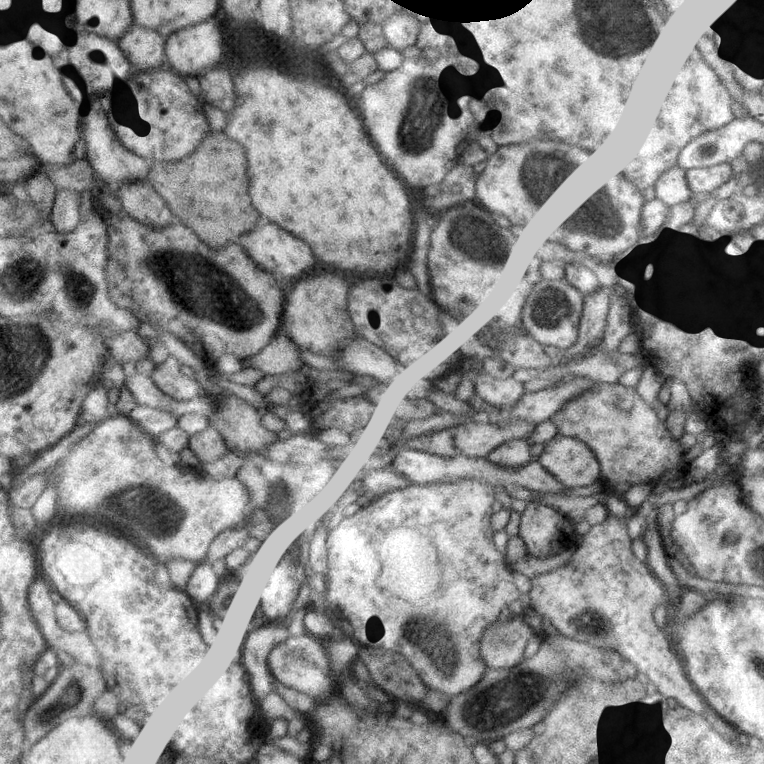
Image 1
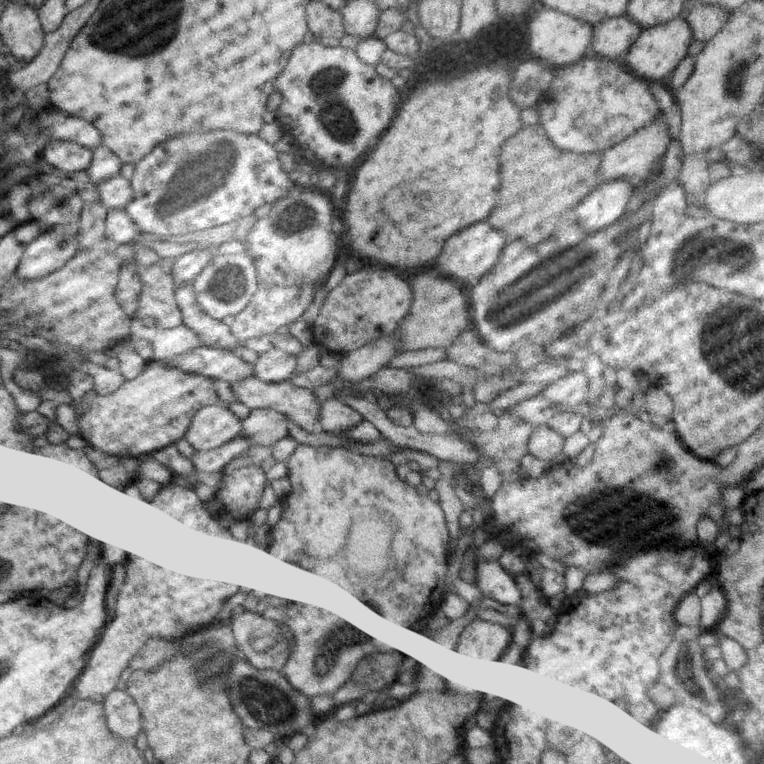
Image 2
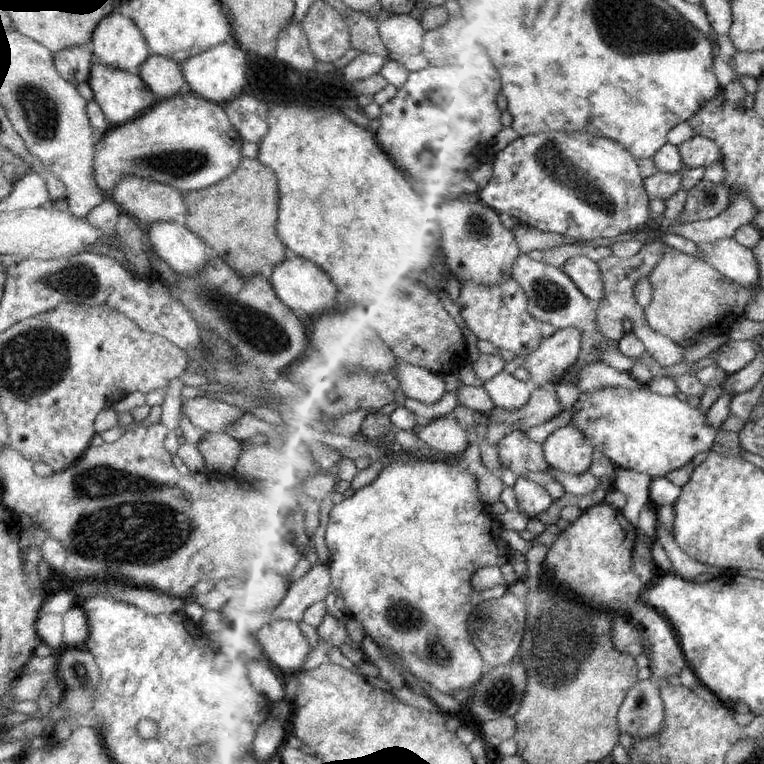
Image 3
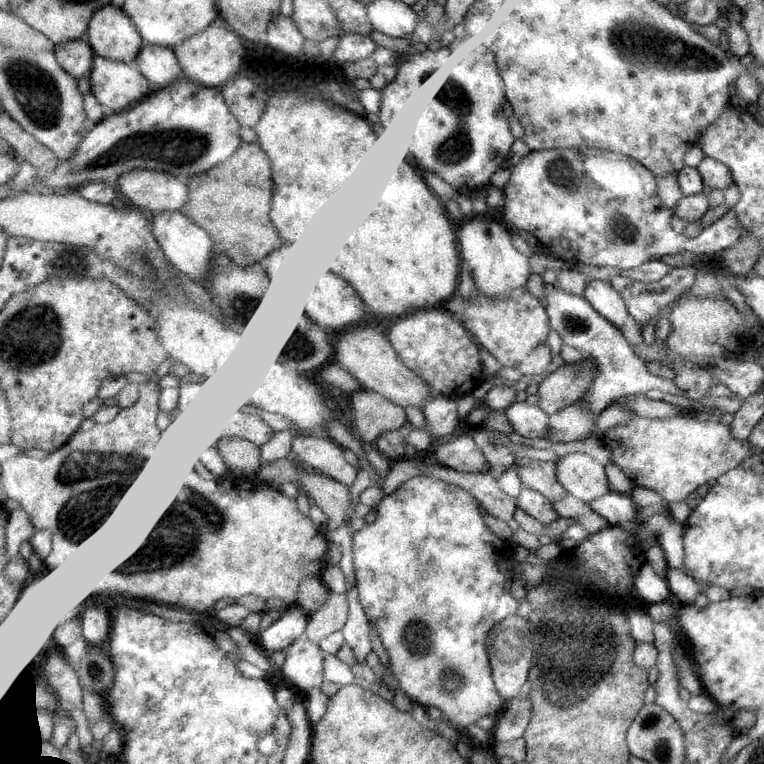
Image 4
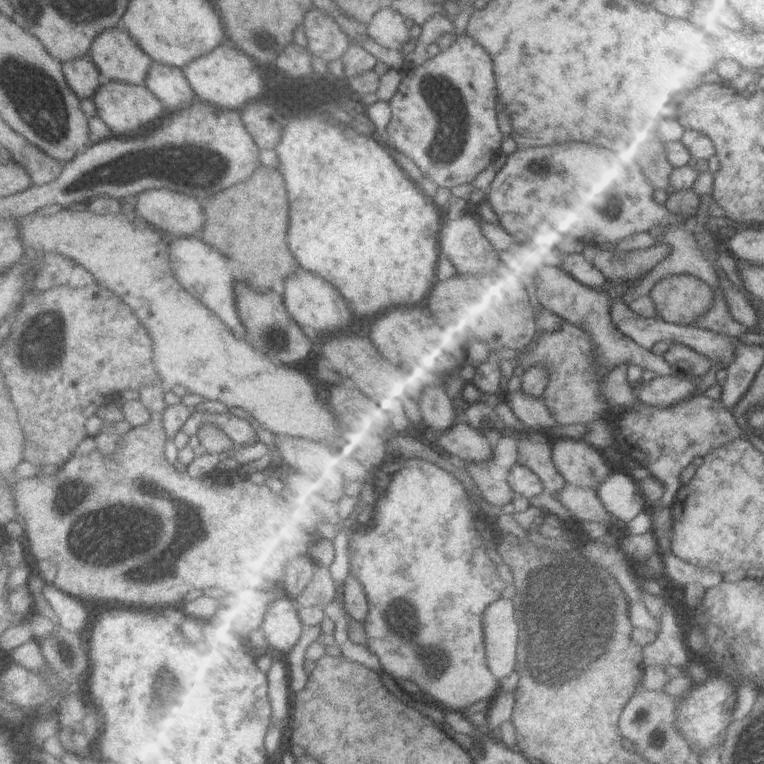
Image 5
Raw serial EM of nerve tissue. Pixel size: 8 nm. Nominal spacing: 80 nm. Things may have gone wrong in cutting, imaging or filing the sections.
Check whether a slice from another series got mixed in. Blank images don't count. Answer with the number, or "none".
none

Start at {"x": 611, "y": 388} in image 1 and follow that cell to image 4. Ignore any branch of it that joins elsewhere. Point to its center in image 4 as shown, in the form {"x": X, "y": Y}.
{"x": 674, "y": 456}

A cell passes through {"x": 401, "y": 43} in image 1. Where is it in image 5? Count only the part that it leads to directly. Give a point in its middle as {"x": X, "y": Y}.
{"x": 389, "y": 28}

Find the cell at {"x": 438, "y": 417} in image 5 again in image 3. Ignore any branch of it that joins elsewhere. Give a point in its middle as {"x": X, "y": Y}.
{"x": 419, "y": 383}

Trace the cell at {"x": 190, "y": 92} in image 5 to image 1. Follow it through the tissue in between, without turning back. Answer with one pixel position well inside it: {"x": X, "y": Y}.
{"x": 146, "y": 49}

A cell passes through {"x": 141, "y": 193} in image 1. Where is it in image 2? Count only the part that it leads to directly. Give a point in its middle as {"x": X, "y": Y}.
{"x": 605, "y": 202}

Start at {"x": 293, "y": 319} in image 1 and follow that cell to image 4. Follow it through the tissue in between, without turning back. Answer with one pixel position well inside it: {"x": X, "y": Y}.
{"x": 369, "y": 353}

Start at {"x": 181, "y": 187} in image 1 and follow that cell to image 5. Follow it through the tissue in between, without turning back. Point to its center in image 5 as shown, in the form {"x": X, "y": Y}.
{"x": 250, "y": 222}

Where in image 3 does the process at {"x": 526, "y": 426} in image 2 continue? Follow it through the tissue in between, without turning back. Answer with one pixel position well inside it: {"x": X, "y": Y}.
{"x": 264, "y": 462}

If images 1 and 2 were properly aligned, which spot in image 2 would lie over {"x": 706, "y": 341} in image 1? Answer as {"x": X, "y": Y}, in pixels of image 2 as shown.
{"x": 74, "y": 323}

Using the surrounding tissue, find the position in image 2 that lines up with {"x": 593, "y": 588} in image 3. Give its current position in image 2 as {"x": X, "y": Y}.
{"x": 168, "y": 608}

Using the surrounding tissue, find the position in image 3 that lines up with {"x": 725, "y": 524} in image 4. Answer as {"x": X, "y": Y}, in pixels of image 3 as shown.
{"x": 712, "y": 503}

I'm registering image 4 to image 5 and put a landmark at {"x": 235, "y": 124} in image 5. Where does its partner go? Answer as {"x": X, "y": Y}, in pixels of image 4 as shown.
{"x": 226, "y": 105}

